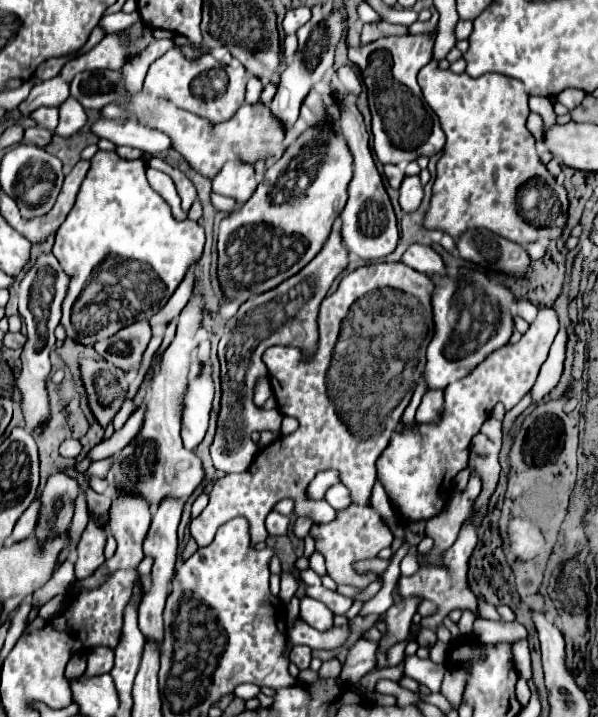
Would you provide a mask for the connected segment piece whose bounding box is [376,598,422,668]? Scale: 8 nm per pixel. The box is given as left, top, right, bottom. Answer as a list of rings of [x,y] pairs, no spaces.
[[[404,598],[400,606],[392,606],[386,612],[386,634],[378,640],[378,654],[376,654],[376,668],[386,668],[386,652],[394,644],[406,640],[412,624],[412,616],[416,614],[418,602],[422,598]]]

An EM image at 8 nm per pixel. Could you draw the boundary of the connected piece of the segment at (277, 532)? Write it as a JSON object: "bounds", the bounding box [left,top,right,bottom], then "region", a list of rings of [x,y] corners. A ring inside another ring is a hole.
{"bounds":[266,512,290,536],"region":[[[270,512],[268,518],[266,518],[266,528],[268,528],[270,536],[282,536],[290,528],[290,518],[282,516],[278,512]]]}

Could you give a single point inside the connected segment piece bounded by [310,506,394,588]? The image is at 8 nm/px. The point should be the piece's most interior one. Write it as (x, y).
(356, 533)

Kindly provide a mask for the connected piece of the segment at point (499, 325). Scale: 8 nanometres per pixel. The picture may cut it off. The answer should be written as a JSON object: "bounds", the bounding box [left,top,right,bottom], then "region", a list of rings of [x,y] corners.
{"bounds":[426,264,516,388],"region":[[[468,264],[460,266],[454,274],[446,276],[430,276],[434,282],[432,288],[432,314],[434,314],[434,336],[430,340],[430,346],[426,350],[426,380],[428,388],[446,388],[450,382],[456,382],[464,376],[468,376],[482,360],[486,360],[488,354],[496,352],[498,348],[506,346],[512,332],[514,332],[514,316],[510,310],[510,304],[516,302],[510,288],[492,282],[480,268]]]}

